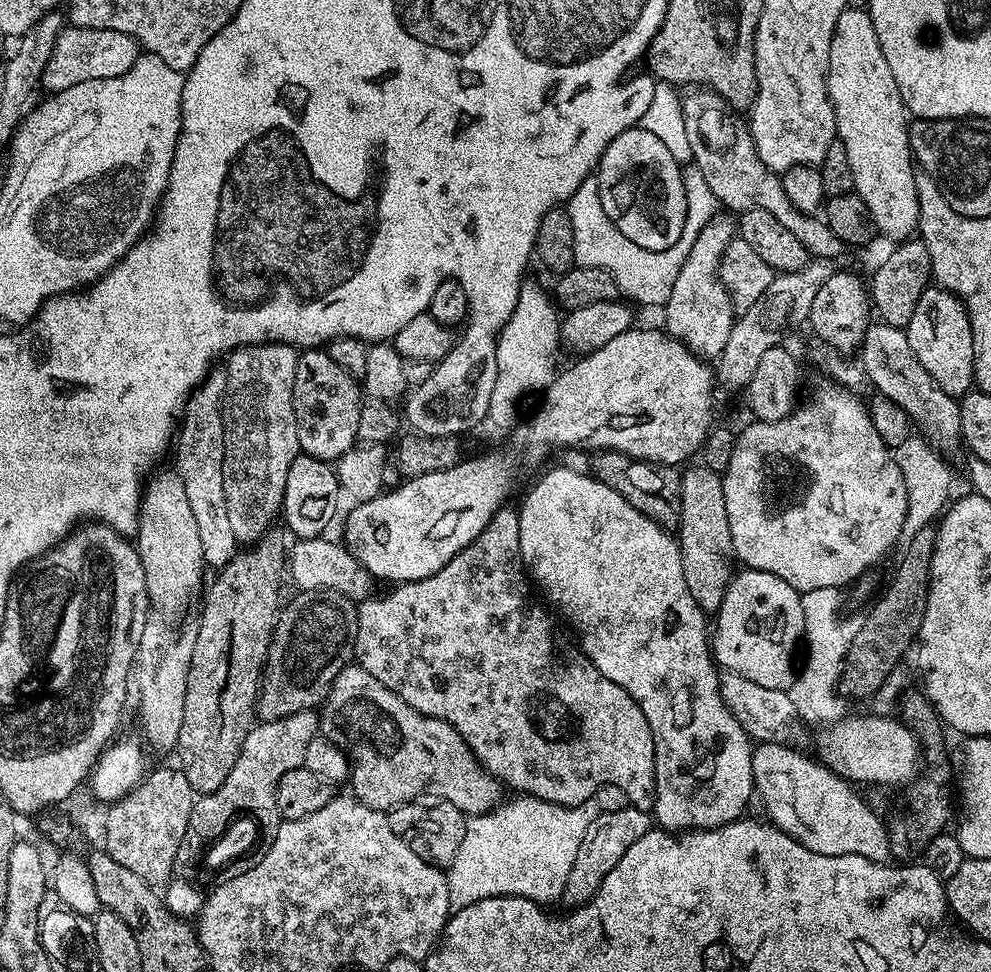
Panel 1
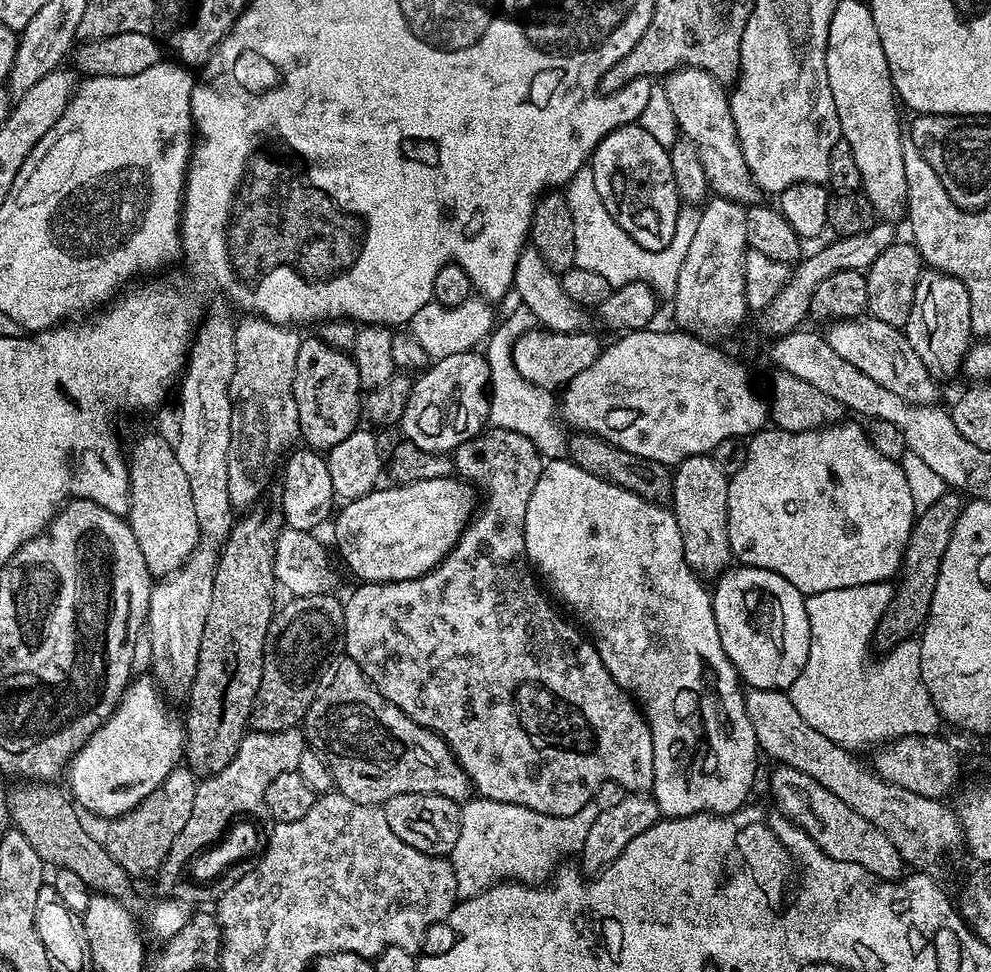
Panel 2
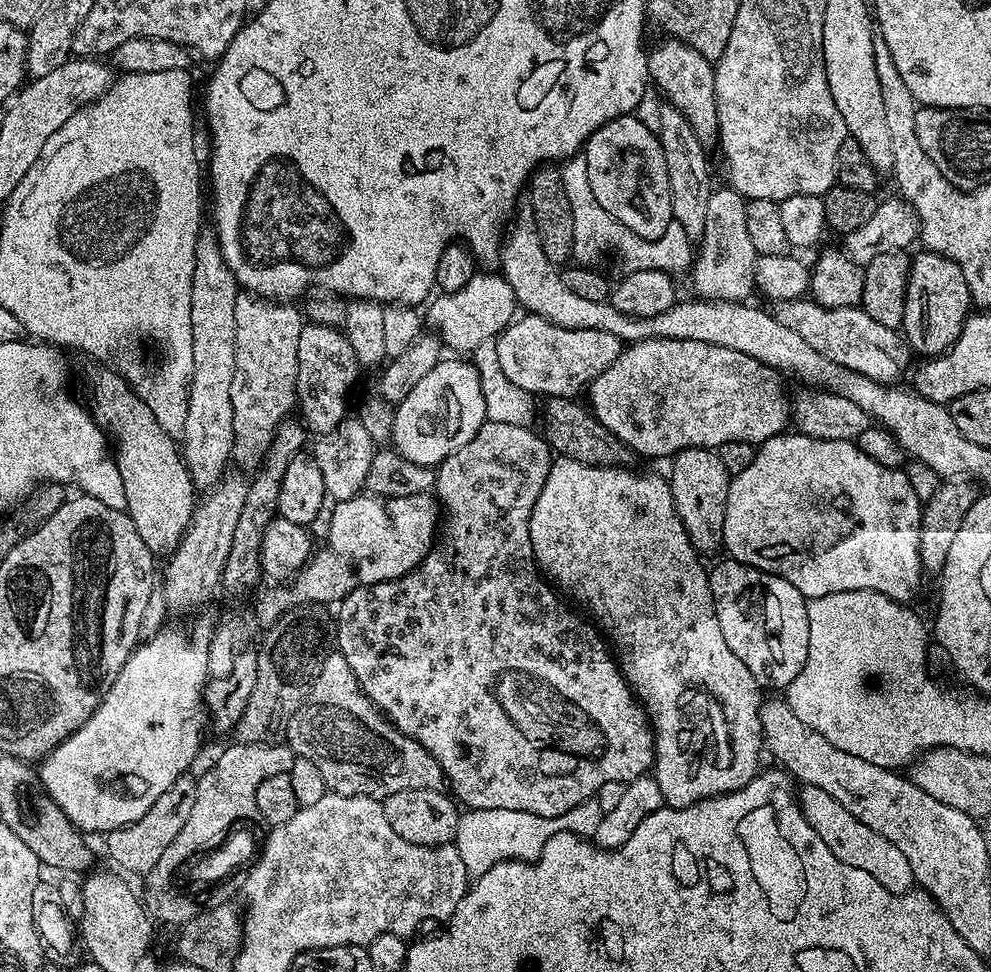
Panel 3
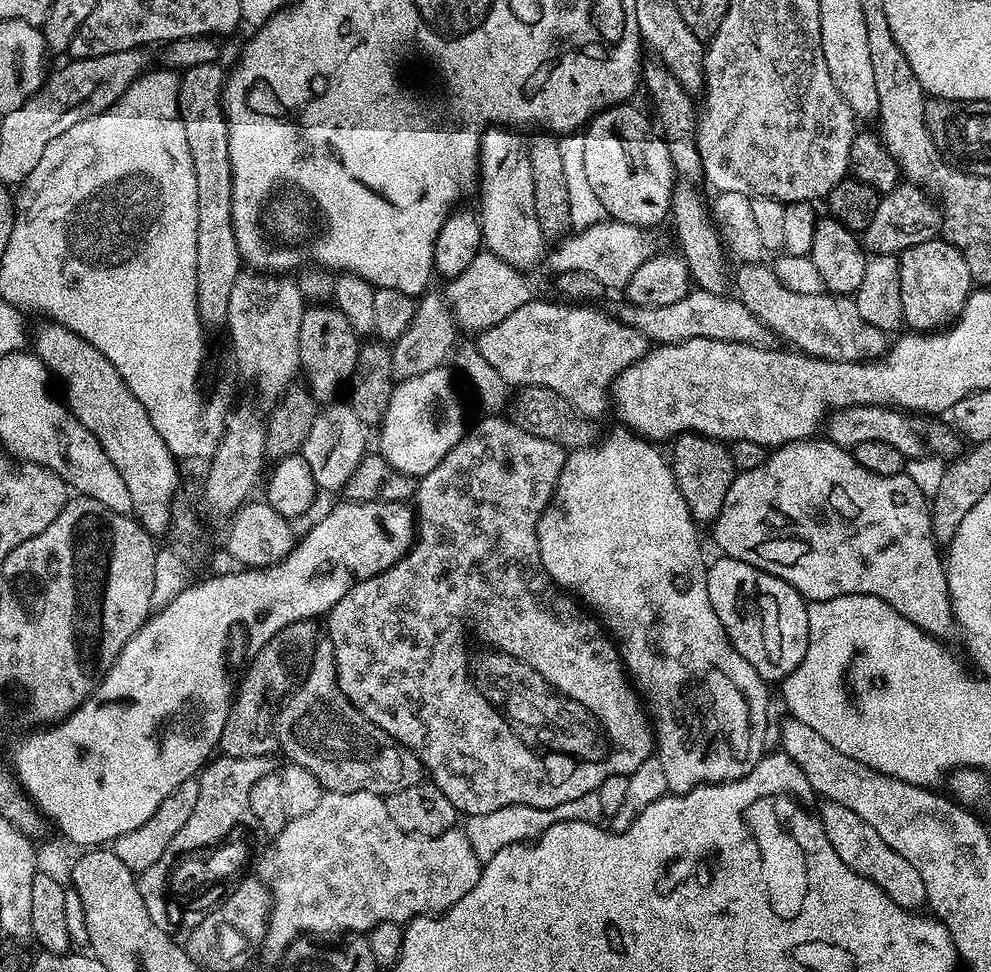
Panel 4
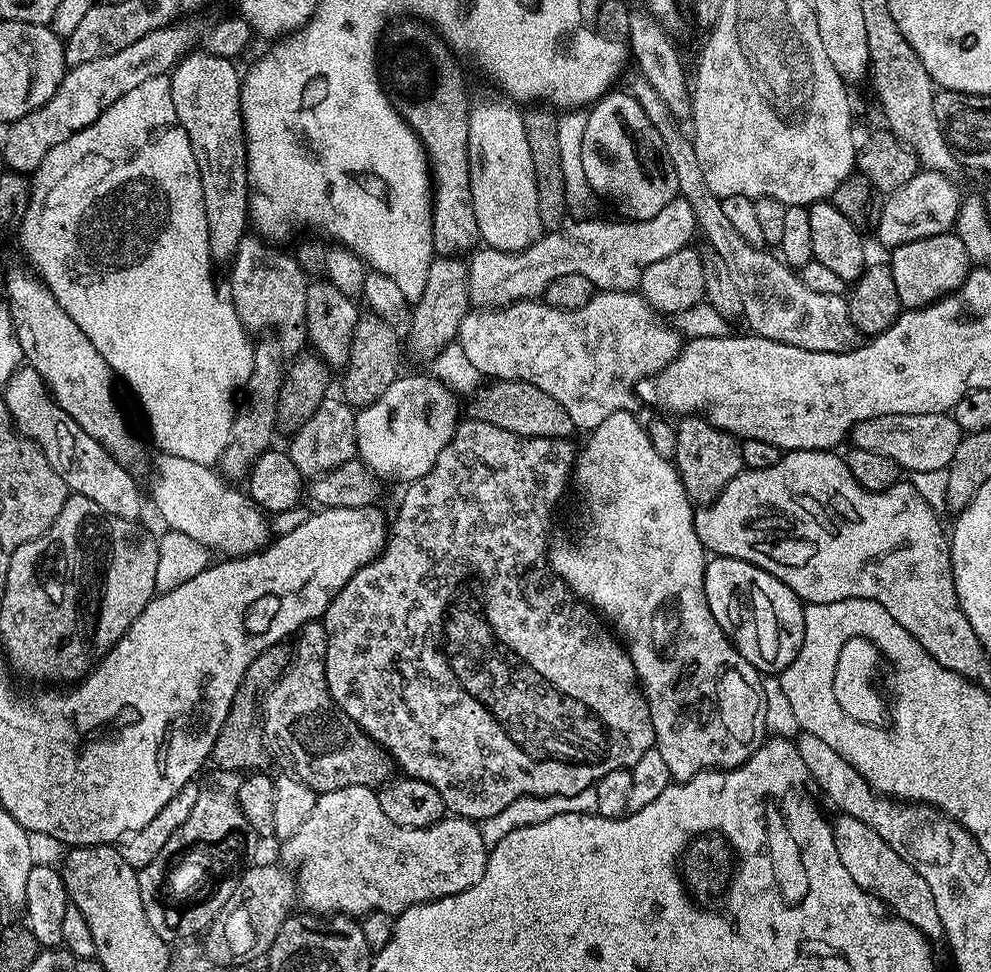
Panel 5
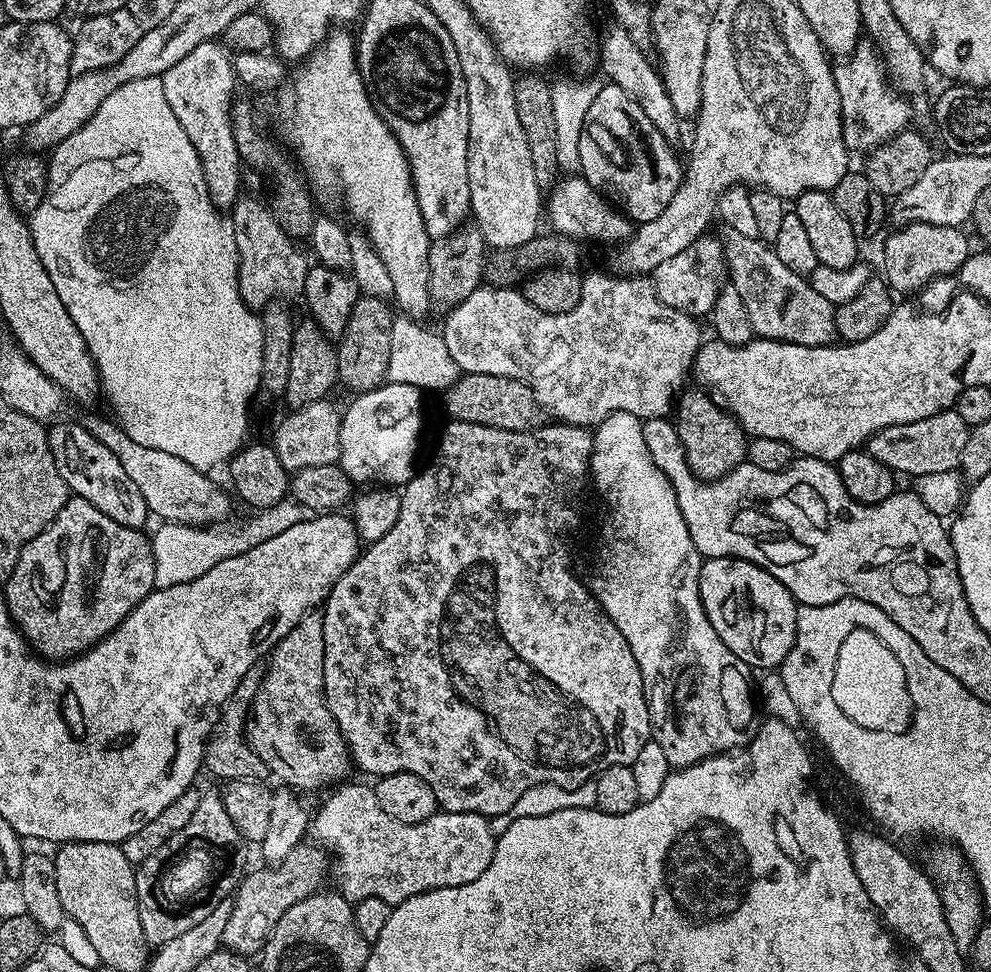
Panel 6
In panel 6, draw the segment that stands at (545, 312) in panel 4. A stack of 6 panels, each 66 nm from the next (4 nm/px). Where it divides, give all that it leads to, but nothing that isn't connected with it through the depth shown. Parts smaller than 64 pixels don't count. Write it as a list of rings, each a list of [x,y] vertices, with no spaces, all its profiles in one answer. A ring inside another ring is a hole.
[[[592,272],[589,276],[585,275],[582,279],[582,298],[578,302],[578,306],[574,306],[574,310],[555,318],[548,316],[534,306],[530,306],[530,302],[526,302],[523,291],[509,290],[504,286],[481,286],[475,288],[470,294],[470,298],[453,304],[447,309],[448,317],[445,318],[444,329],[442,329],[446,350],[450,350],[450,358],[454,358],[454,362],[460,367],[461,373],[477,372],[478,374],[502,375],[503,378],[517,379],[518,382],[524,383],[528,390],[532,392],[532,396],[541,409],[549,417],[566,424],[595,426],[618,410],[626,410],[626,414],[634,414],[641,422],[653,420],[659,416],[667,417],[673,411],[674,401],[681,391],[680,383],[683,382],[684,376],[686,380],[689,375],[692,362],[696,358],[696,352],[700,349],[702,343],[700,328],[696,325],[699,324],[697,317],[687,316],[684,312],[679,312],[670,306],[666,306],[666,302],[662,302],[658,298],[651,279],[645,278],[640,274],[619,275],[607,276],[604,272]]]

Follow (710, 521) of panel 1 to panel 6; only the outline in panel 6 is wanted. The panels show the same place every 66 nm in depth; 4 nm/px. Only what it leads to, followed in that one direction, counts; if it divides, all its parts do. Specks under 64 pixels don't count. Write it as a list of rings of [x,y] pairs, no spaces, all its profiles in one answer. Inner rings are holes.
[[[685,391],[675,405],[674,436],[680,442],[682,460],[687,471],[691,472],[697,480],[707,482],[722,478],[739,464],[745,463],[749,437],[744,427],[732,417],[731,412],[720,407],[707,392],[695,391],[688,393]]]

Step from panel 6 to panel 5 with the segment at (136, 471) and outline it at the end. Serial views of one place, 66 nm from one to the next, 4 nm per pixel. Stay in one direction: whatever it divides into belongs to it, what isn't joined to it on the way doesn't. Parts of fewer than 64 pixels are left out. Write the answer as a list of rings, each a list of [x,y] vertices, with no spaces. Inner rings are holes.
[[[163,454],[157,457],[156,473],[152,476],[152,504],[169,529],[186,534],[209,551],[223,551],[220,554],[228,558],[248,556],[270,542],[269,517],[248,497],[247,491],[239,492],[236,489],[239,487],[229,483],[215,467],[202,462]]]

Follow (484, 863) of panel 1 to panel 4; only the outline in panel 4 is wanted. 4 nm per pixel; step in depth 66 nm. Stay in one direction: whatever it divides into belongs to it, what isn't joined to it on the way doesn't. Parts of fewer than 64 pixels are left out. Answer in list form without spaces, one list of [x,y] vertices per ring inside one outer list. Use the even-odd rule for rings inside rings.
[[[591,792],[554,808],[535,808],[519,804],[518,806],[506,806],[502,810],[490,810],[490,814],[469,816],[466,820],[468,825],[463,825],[462,831],[468,835],[468,841],[476,857],[482,862],[487,862],[490,858],[494,858],[494,854],[498,854],[498,850],[502,850],[502,846],[531,841],[558,822],[581,820],[595,824],[601,817],[602,805],[598,802],[598,794]]]

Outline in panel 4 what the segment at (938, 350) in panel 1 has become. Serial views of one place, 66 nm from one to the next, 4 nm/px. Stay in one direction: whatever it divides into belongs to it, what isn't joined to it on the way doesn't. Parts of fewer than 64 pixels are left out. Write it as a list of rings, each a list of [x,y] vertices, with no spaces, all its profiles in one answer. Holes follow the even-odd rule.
[[[937,238],[918,242],[918,246],[910,246],[899,253],[898,259],[904,324],[910,326],[912,332],[924,332],[955,320],[974,291],[970,266],[966,266],[964,255],[949,240]]]

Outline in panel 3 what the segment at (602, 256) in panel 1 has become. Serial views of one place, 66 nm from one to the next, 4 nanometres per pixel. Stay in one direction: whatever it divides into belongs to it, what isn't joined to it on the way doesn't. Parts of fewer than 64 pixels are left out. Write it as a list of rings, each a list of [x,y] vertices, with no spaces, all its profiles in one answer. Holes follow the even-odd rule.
[[[582,154],[568,157],[559,169],[562,184],[566,188],[567,201],[570,202],[574,216],[574,244],[572,255],[581,265],[588,266],[599,258],[603,252],[612,251],[624,263],[625,273],[638,270],[662,270],[669,274],[677,274],[694,260],[694,241],[686,234],[686,230],[674,219],[661,240],[642,240],[622,222],[618,222],[594,198],[594,190],[590,186],[590,174],[586,170],[586,158]]]

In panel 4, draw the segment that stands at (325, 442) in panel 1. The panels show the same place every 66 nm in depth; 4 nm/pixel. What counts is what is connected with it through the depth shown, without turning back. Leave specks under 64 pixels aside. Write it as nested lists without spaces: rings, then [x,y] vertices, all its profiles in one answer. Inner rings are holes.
[[[331,303],[305,307],[302,322],[298,326],[300,372],[308,393],[318,402],[335,401],[339,397],[336,395],[339,394],[340,387],[342,392],[351,381],[361,343],[361,337],[354,330],[354,326],[350,326],[346,314],[342,314],[340,308]]]

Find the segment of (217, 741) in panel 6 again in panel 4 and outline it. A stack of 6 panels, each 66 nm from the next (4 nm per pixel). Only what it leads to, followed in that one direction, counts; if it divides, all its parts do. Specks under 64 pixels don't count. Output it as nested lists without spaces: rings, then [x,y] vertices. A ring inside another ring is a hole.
[[[299,620],[290,622],[270,642],[266,642],[260,648],[255,649],[252,661],[244,672],[244,677],[238,680],[238,687],[234,692],[234,699],[230,710],[226,714],[226,726],[222,726],[222,738],[218,745],[219,751],[226,756],[234,758],[250,758],[251,756],[268,756],[271,748],[274,748],[274,721],[282,701],[288,693],[296,687],[303,677],[306,669],[312,663],[312,652],[316,649],[318,633],[316,633],[316,620]]]

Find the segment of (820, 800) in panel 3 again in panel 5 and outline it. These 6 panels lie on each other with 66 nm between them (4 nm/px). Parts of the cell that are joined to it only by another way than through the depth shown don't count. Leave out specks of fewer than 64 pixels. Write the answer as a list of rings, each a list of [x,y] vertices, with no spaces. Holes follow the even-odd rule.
[[[840,814],[834,820],[832,833],[834,834],[834,846],[838,846],[838,858],[842,858],[842,866],[850,870],[850,878],[862,886],[870,894],[874,894],[888,908],[892,915],[910,922],[928,937],[929,941],[936,942],[943,937],[942,918],[938,918],[938,910],[934,907],[934,897],[930,895],[930,886],[926,886],[926,881],[910,862],[898,858],[866,822],[858,822],[858,818]]]

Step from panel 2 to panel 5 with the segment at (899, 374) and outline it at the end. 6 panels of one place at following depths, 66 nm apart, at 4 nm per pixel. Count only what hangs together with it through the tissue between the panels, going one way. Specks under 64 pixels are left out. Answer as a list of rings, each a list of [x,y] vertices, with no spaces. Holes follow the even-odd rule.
[[[636,78],[630,94],[638,106],[646,110],[646,118],[654,122],[654,130],[658,130],[662,138],[664,152],[674,167],[677,193],[690,203],[699,233],[704,234],[711,251],[721,255],[722,262],[729,268],[729,275],[741,296],[742,318],[750,326],[749,331],[771,341],[820,353],[844,353],[856,348],[862,338],[850,322],[847,299],[843,295],[815,293],[777,255],[772,256],[767,249],[746,242],[723,213],[721,199],[706,186],[691,139],[682,132],[681,123],[670,114],[662,96],[642,78]]]

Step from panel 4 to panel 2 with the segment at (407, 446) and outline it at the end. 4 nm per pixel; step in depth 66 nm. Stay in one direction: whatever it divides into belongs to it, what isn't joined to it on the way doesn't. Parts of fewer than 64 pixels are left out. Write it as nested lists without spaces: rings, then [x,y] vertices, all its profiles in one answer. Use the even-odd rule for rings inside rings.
[[[456,356],[435,361],[415,377],[412,393],[406,402],[398,428],[407,443],[418,446],[423,452],[455,453],[462,442],[485,431],[489,400],[472,400],[464,408],[456,408],[456,416],[444,416],[444,400],[456,400]]]

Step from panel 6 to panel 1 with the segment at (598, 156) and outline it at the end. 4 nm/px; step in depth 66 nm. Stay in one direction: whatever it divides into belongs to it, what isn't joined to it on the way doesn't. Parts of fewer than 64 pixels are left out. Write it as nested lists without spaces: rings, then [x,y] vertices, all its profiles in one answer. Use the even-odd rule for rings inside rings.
[[[634,127],[618,134],[614,142],[606,146],[594,173],[598,178],[598,190],[602,198],[602,210],[626,234],[651,252],[661,252],[682,234],[688,209],[686,179],[680,173],[682,164],[666,150],[666,145],[655,134],[642,127]]]

